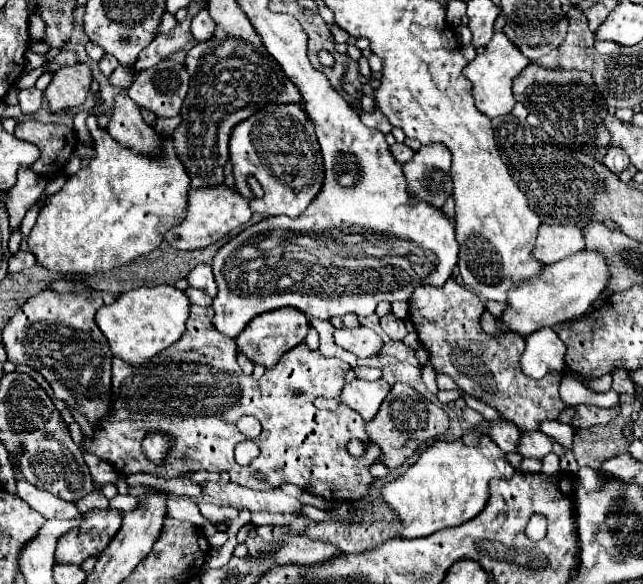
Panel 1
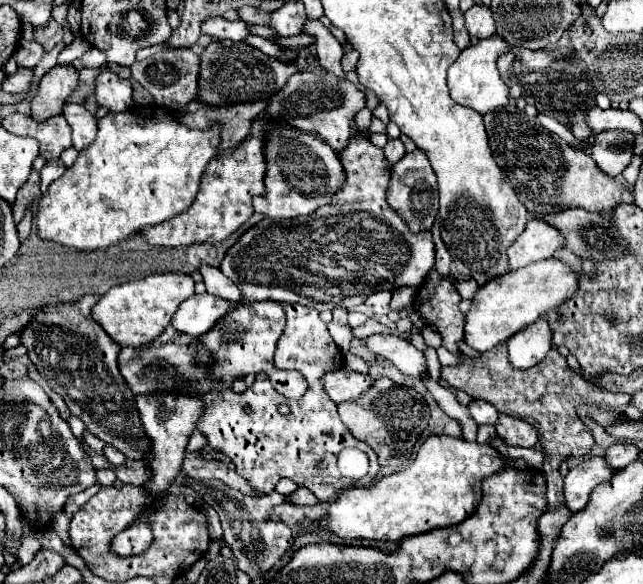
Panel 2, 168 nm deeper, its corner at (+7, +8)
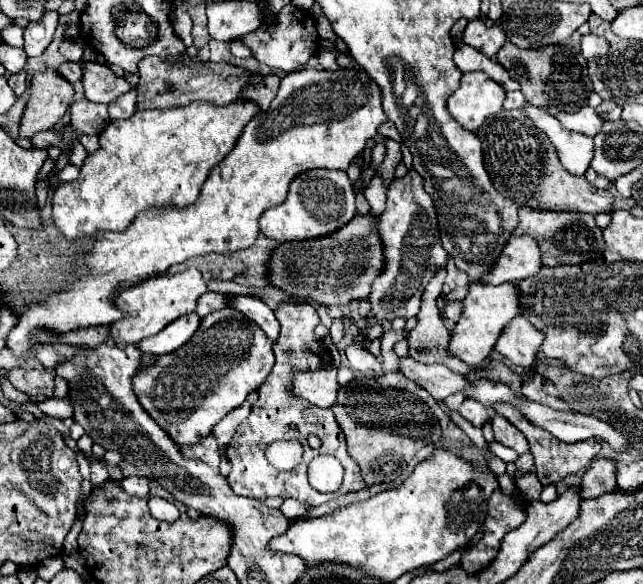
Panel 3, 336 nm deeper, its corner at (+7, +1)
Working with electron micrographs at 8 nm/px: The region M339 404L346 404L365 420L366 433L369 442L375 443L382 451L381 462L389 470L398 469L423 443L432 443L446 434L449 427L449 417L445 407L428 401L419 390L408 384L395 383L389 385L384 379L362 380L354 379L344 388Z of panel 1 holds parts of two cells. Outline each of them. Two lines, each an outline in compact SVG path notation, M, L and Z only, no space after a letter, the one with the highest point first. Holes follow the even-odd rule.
M357 378L342 388L337 400L339 404L346 404L348 408L354 409L355 413L368 422L377 415L380 404L390 389L391 385L384 379L362 380Z
M395 383L386 395L380 410L374 419L365 422L369 442L375 443L382 451L381 462L389 470L398 469L423 443L432 443L446 434L449 427L449 417L445 407L428 401L419 390L408 384Z

